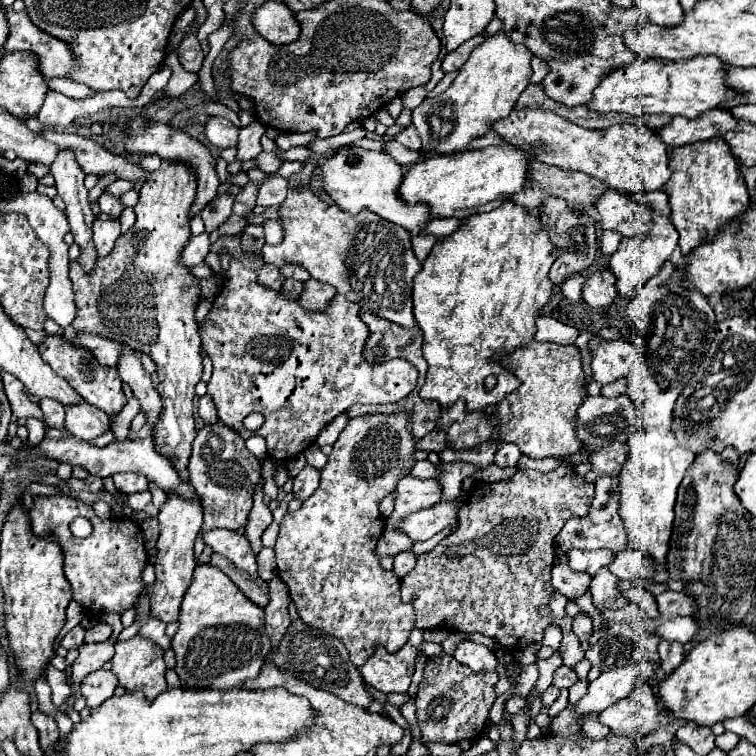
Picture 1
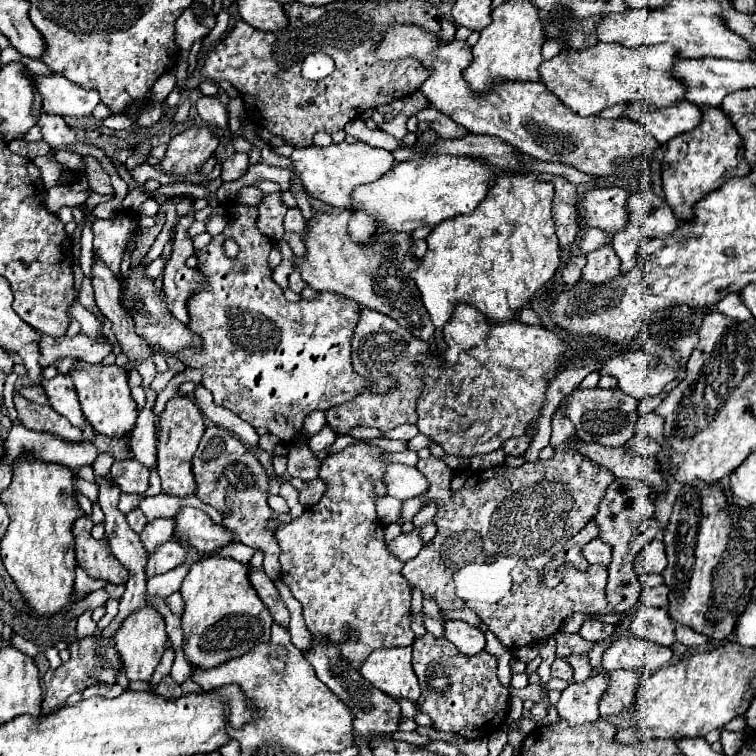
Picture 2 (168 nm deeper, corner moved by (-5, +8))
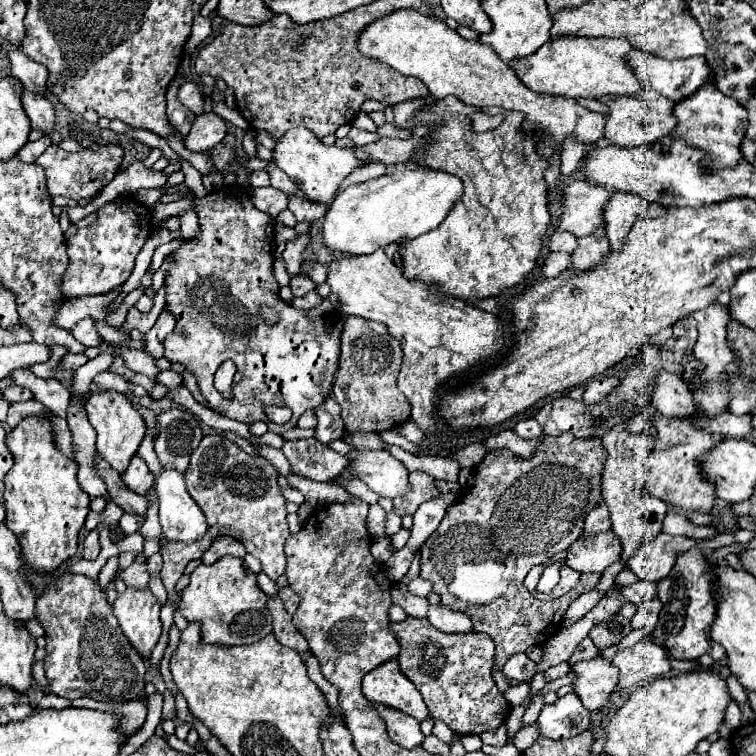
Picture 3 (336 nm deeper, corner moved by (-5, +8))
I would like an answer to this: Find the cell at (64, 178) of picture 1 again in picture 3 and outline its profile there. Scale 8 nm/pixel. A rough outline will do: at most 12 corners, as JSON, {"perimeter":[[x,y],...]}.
{"perimeter":[[23,90],[31,126],[43,134],[55,126],[55,110],[45,96]]}

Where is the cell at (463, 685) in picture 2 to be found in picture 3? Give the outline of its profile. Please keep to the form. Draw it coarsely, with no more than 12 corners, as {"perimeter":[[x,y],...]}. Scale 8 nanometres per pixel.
{"perimeter":[[391,622],[399,668],[433,720],[483,734],[511,706],[491,678],[495,642]]}

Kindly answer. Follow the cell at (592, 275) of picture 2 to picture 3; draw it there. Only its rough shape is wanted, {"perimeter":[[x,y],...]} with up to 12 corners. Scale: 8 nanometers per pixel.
{"perimeter":[[601,232],[577,238],[571,254],[573,268],[591,268],[609,252]]}

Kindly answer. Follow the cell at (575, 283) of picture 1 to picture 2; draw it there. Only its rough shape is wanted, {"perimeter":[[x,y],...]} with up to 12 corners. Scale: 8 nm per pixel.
{"perimeter":[[575,256],[563,268],[563,282],[573,286],[581,280],[585,256]]}

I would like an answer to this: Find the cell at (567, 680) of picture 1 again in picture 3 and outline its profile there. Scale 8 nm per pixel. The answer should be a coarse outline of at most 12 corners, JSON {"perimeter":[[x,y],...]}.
{"perimeter":[[569,664],[553,666],[545,672],[545,682],[569,674]]}

